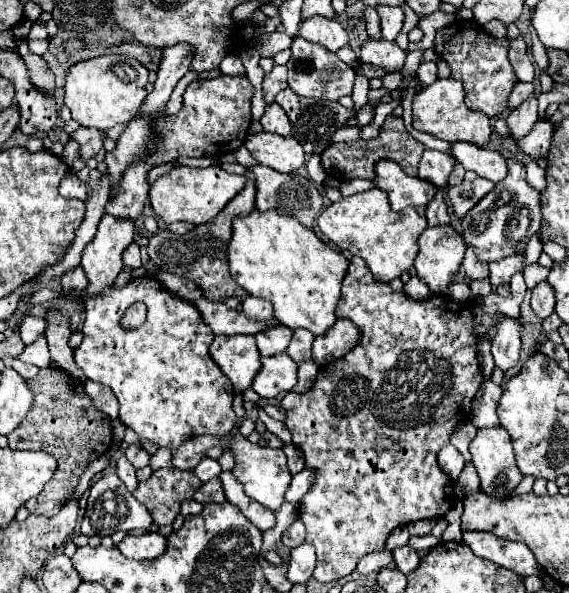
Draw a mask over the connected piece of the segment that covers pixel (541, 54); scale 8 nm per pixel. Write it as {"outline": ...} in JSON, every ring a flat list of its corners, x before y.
{"outline":[[530,25,529,31,531,33,532,54,534,61,541,71,547,71,549,67,549,59,547,56,546,48,538,39,538,36,536,35,536,31,532,27,532,25]]}

